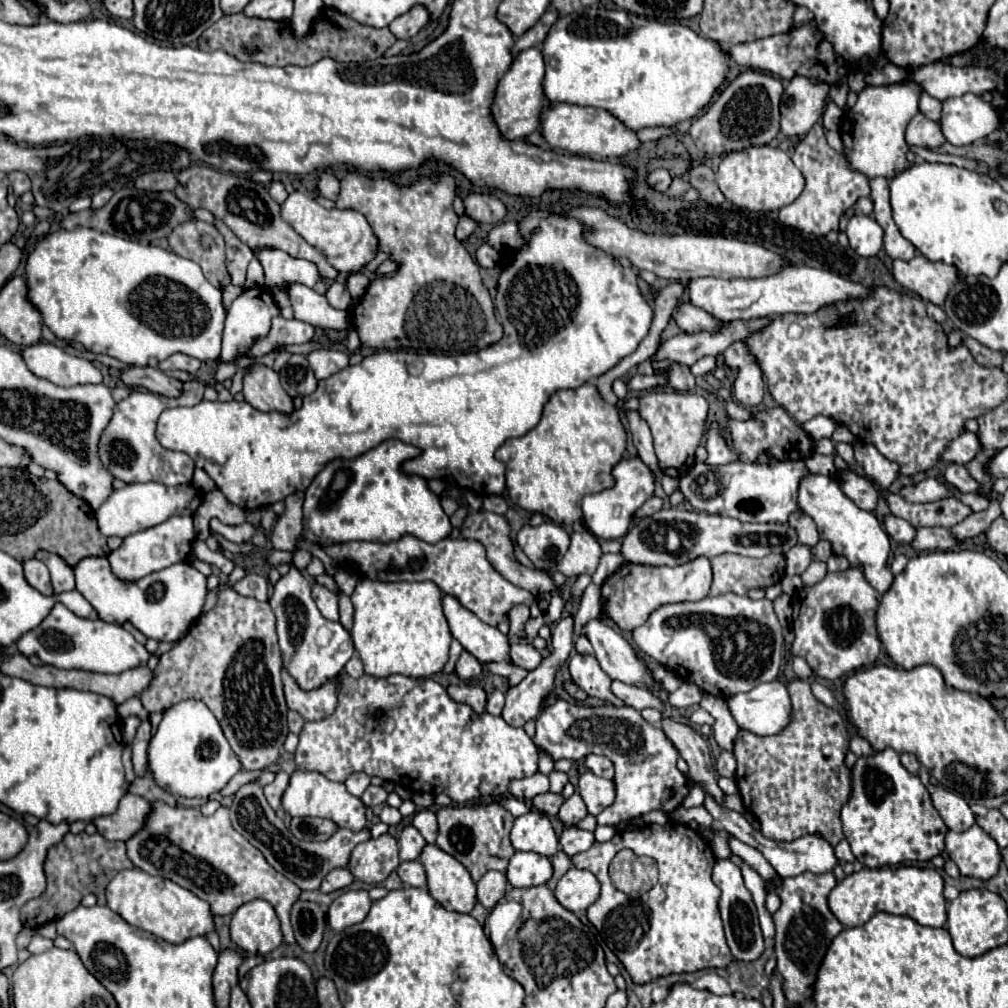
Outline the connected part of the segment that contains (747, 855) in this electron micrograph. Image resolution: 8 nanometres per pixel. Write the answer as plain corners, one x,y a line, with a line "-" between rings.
729,837
729,849
731,853
745,859
761,877
771,877
771,865
765,861
765,857
757,849
741,843
737,837

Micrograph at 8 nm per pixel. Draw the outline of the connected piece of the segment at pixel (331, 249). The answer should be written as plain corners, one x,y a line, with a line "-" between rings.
293,191
293,193
287,197
287,201
281,205
281,209
283,209
283,219
285,219
309,245
313,245
315,249
321,249
321,251
327,255
329,263
331,263
337,271
361,273
361,271
375,259
375,255
377,255
377,251
379,251
379,239
375,237
375,231
371,229
371,225
367,223
367,219
365,219
359,211
355,211
355,209
331,209
331,211
327,211
325,207
317,205
317,201
315,201
313,197
305,195
305,193
301,193
301,191

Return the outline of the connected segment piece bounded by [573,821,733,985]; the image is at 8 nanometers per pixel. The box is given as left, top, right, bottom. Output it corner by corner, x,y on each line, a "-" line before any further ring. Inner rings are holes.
669,821
667,825
643,825
639,829
621,831
611,841
605,841
605,843
595,841
591,845
591,849
577,853
573,857
573,865
577,869
591,871
597,877
597,881
601,883
601,897
587,909
587,919
613,945
613,953
625,965
633,983
643,985
643,983
649,983
653,979
659,979
659,977
665,977
671,973
693,973
693,971
701,971
701,969
727,967
733,961
731,951
725,943
723,925
721,925
721,917
719,917
719,909
717,909
719,887
711,881
711,867
715,865
715,855
713,855
711,847
705,843
705,839
693,827
-
625,847
633,849
639,857
645,855
645,857
655,859
657,867
659,867
657,885
637,899
631,899
625,893
621,893
613,885
613,881
607,873
611,859
617,855
617,851
621,851

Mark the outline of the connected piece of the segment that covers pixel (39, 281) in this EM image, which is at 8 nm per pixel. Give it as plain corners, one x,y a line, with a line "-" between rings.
75,227
73,231
59,229
59,231
53,231
53,233
49,233
49,235
45,235
45,237
41,237
37,241
35,249
27,257
25,279
27,279
27,299
29,299
29,303
41,313
43,323
53,331
53,335
57,339
77,341
91,353
109,355
109,357
115,357
115,359
119,359
123,363
129,363
129,365
151,365
151,367
157,367
159,361
165,361
173,353
185,353
185,355
195,357
199,361
215,361
215,359
219,359
223,321
225,321
225,315
227,315
221,291
217,287
213,287
203,277
203,271
199,269
199,265
195,261
179,257
173,251
167,251
167,249
161,249
161,247
153,247
153,245
141,245
137,241
121,239
121,237
115,237
115,235
109,235
109,233
99,233
99,231
87,229
87,227

